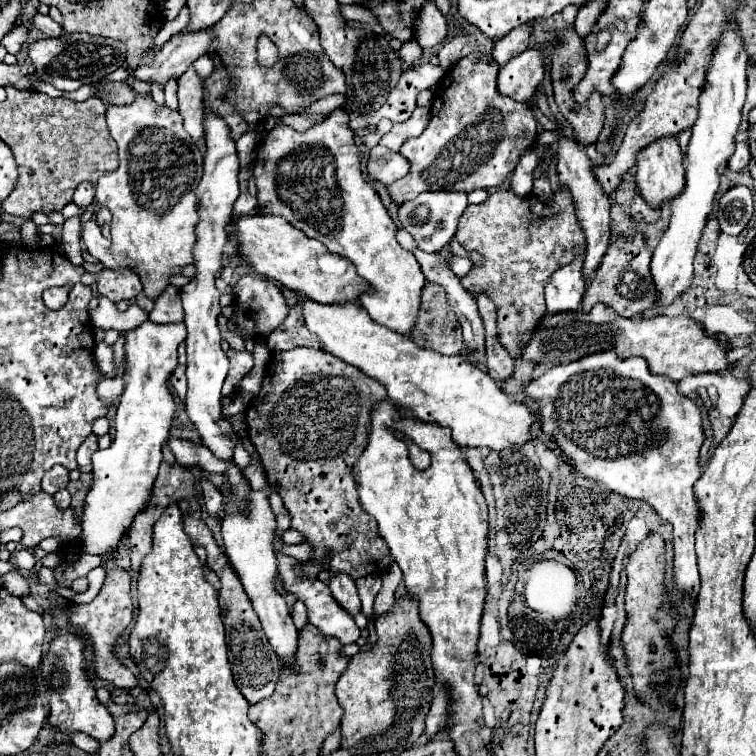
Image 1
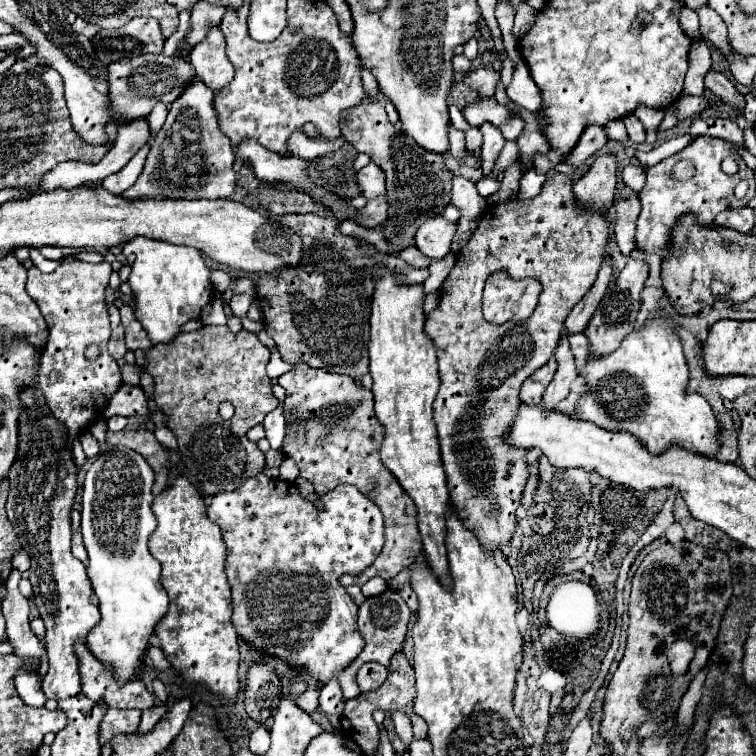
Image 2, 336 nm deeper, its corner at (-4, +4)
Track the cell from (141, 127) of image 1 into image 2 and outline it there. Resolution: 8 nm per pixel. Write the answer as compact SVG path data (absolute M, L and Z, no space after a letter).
M132 239L124 245L122 253L136 257L128 279L134 295L136 319L142 323L152 345L172 343L180 335L180 327L186 321L200 319L202 309L214 297L210 269L206 267L202 253L156 239Z

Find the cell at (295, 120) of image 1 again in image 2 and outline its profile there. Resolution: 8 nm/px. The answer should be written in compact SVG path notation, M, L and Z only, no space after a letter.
M366 97L359 106L340 113L342 137L354 145L360 153L366 153L376 165L386 173L386 197L394 215L384 221L384 237L390 245L388 255L398 255L402 249L414 245L414 235L420 223L428 217L440 215L450 203L452 173L444 169L444 159L416 145L408 135L396 131L388 121L385 111L386 101L372 101Z

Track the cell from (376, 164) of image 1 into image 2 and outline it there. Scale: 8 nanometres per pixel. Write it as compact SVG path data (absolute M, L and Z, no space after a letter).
M372 161L358 171L356 183L358 183L360 193L362 193L366 199L374 199L374 197L386 195L384 171L382 171L376 163L372 163Z

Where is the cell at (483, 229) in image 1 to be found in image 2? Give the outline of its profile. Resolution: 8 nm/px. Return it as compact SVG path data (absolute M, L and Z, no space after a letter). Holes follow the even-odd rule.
M556 173L550 181L544 183L542 187L542 193L530 201L508 201L508 203L502 203L502 205L490 205L486 209L486 213L482 215L480 223L478 223L478 229L474 231L474 235L470 237L470 241L466 243L466 247L458 253L458 259L456 259L456 267L450 271L450 275L446 277L446 281L442 283L442 291L440 291L440 297L438 297L438 307L428 315L426 319L426 325L424 325L424 333L434 341L434 347L436 347L436 353L438 353L438 367L440 367L440 379L442 379L442 385L440 385L440 391L438 391L438 397L434 401L434 421L436 421L436 427L438 427L438 439L440 439L440 447L442 447L442 461L444 461L444 469L446 469L446 477L448 477L448 491L450 491L450 499L454 503L454 511L456 515L460 517L462 525L466 529L470 529L480 543L484 543L484 549L486 551L502 551L506 547L506 543L510 543L510 539L514 537L514 527L516 527L516 509L520 507L520 497L524 493L524 485L530 477L530 471L528 471L528 463L526 463L526 449L516 449L512 445L508 445L504 441L504 437L508 435L508 429L512 427L512 421L516 421L516 409L520 407L520 399L518 399L518 393L520 393L520 385L536 371L540 369L542 365L548 363L548 359L554 355L554 349L556 349L556 341L560 339L562 335L562 323L564 319L568 317L568 313L572 311L572 307L586 295L586 291L592 287L592 283L596 281L596 275L598 275L598 269L602 265L602 259L604 259L604 249L606 249L606 243L608 243L608 233L610 233L610 223L606 221L606 215L604 213L582 213L576 209L576 201L574 201L574 195L572 195L572 183L570 183L570 177L562 175L562 173ZM496 269L504 269L510 277L514 279L524 279L524 277L534 277L542 283L542 293L540 293L540 301L538 301L538 307L536 311L526 319L526 321L520 321L520 323L504 323L504 325L492 325L488 323L484 317L482 317L482 291L484 291L484 283L486 279L496 271Z

